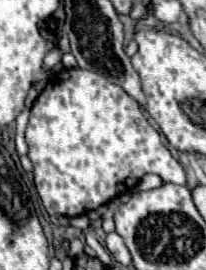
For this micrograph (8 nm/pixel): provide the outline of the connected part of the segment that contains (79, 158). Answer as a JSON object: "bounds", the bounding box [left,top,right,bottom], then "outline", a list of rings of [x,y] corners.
{"bounds":[25,67,185,215],"outline":[[[75,67],[53,73],[31,107],[25,141],[35,167],[35,187],[49,215],[89,213],[131,191],[147,173],[185,185],[183,167],[161,143],[161,135],[149,125],[139,105],[95,71]]]}

